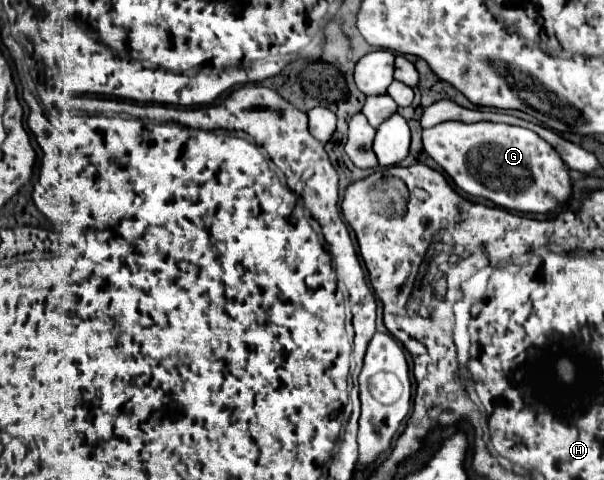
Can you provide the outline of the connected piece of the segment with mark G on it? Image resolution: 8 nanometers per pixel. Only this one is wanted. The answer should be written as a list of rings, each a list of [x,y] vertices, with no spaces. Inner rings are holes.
[[[445,121],[423,131],[425,151],[441,165],[453,183],[467,195],[493,201],[497,207],[519,213],[551,213],[557,203],[573,195],[569,165],[535,131],[503,123]],[[487,165],[493,165],[485,171]]]

